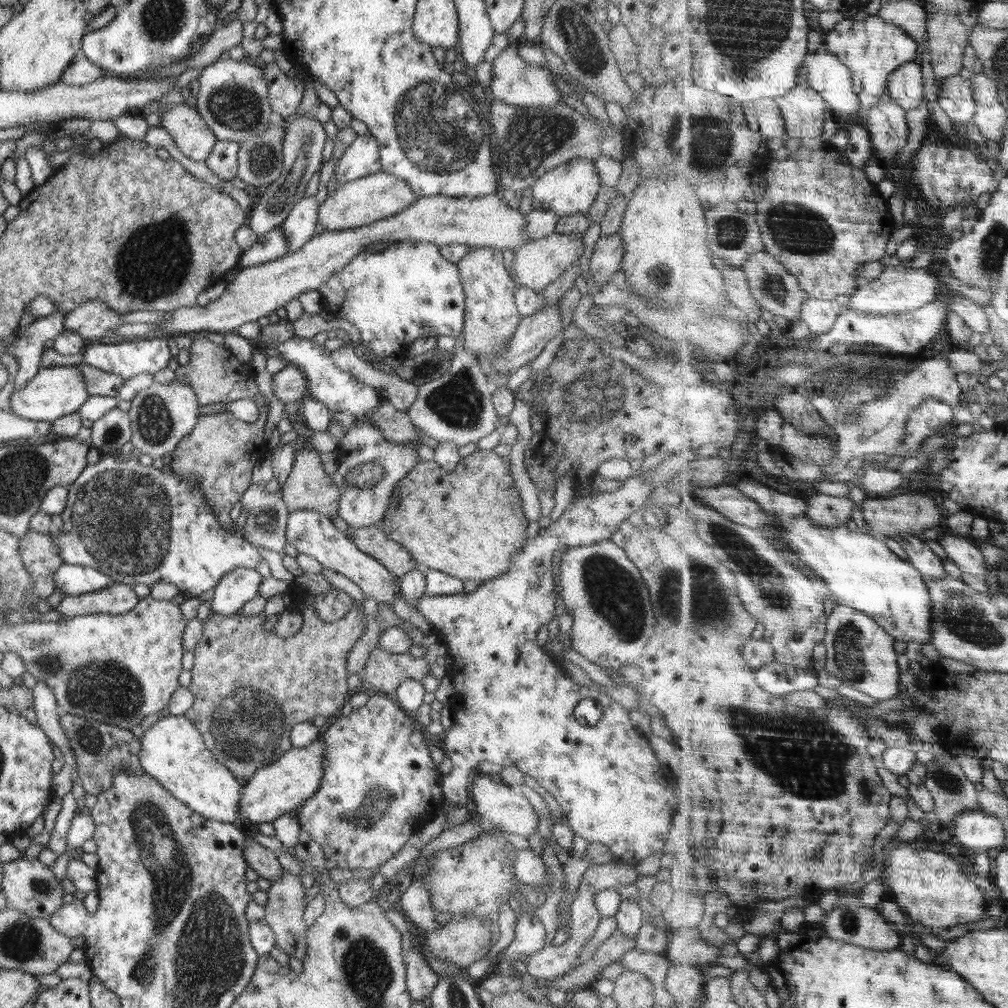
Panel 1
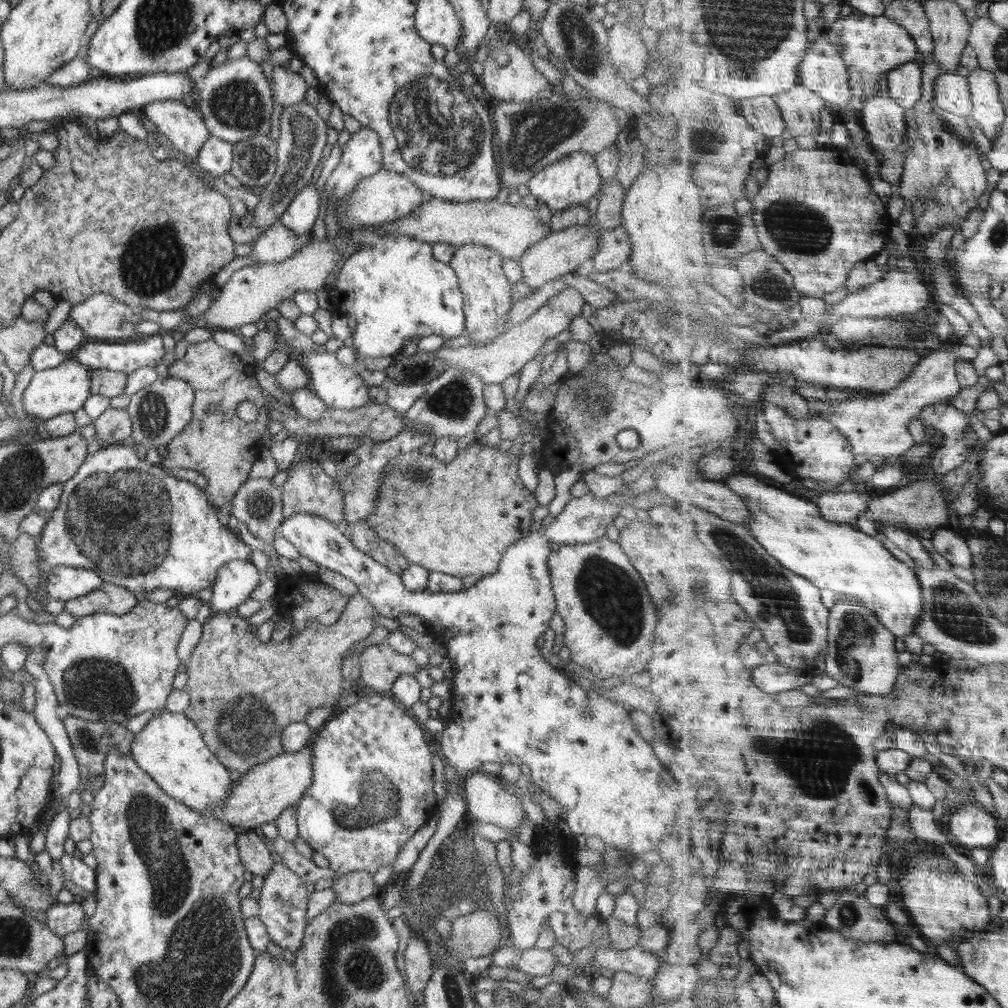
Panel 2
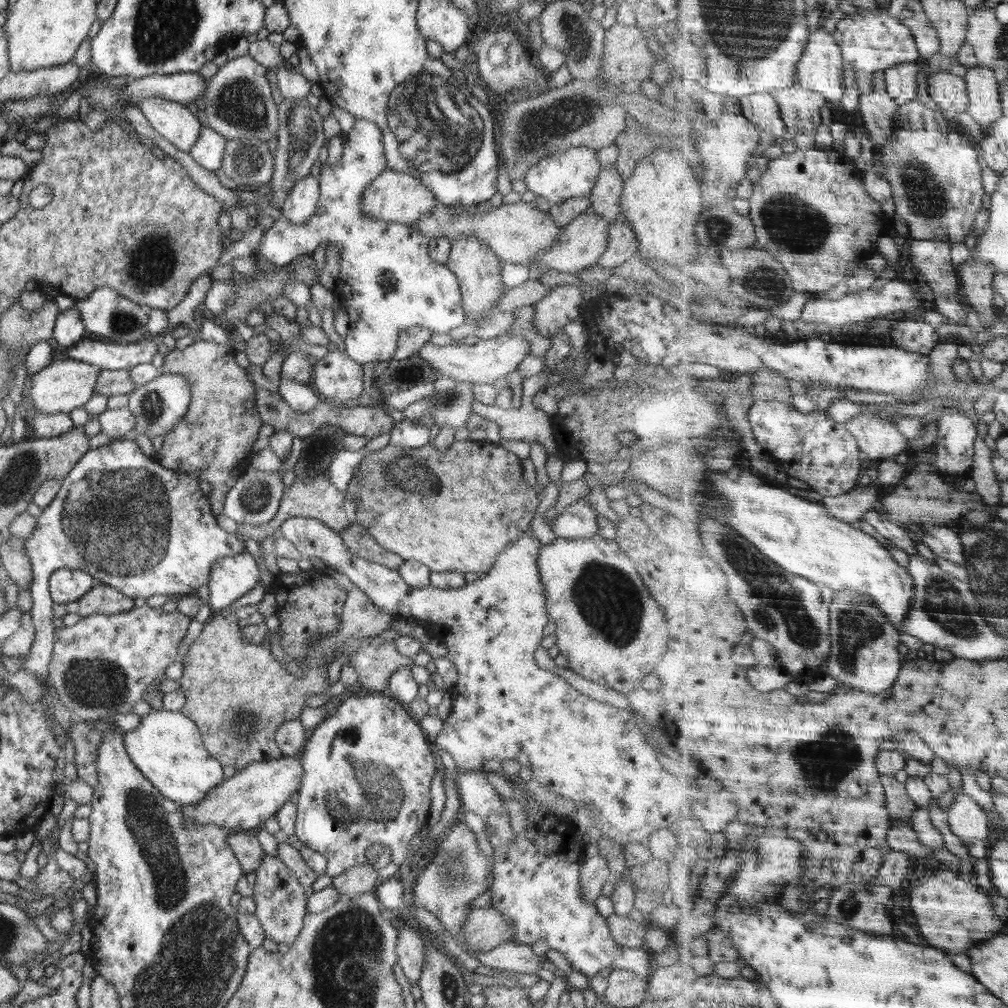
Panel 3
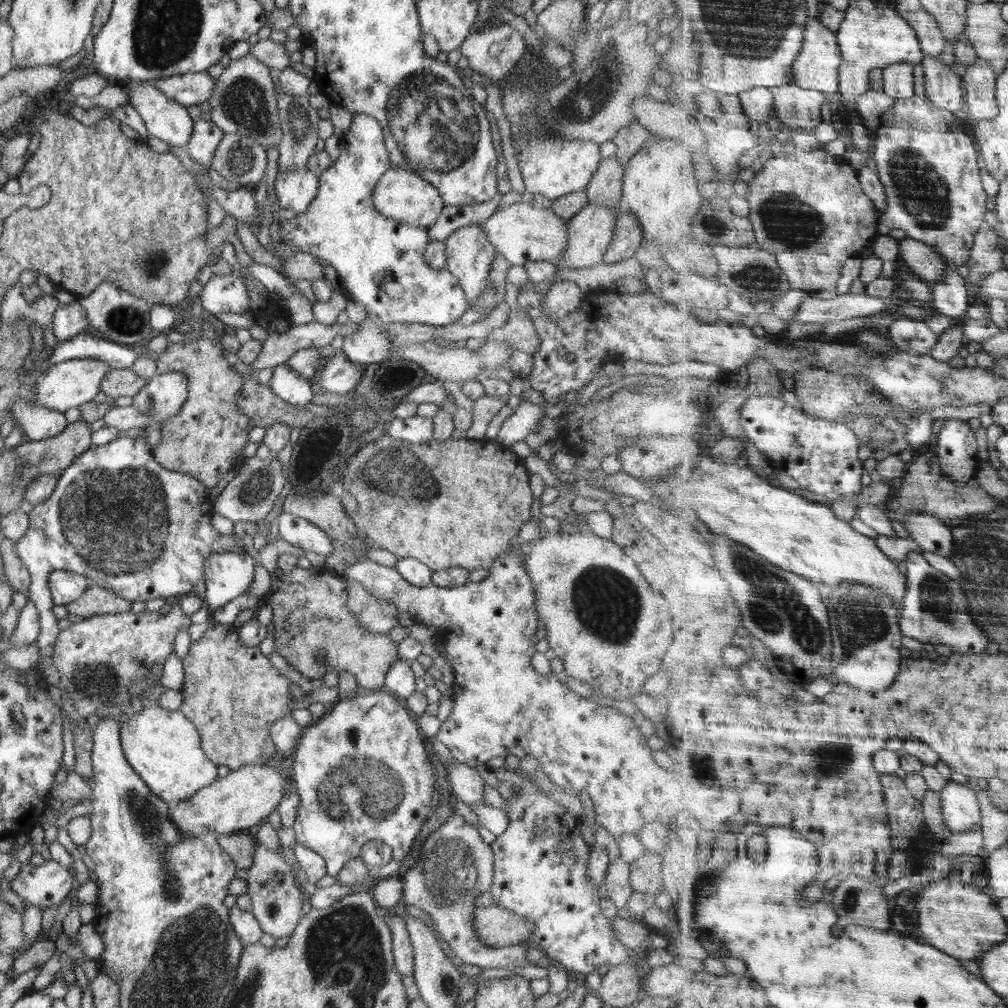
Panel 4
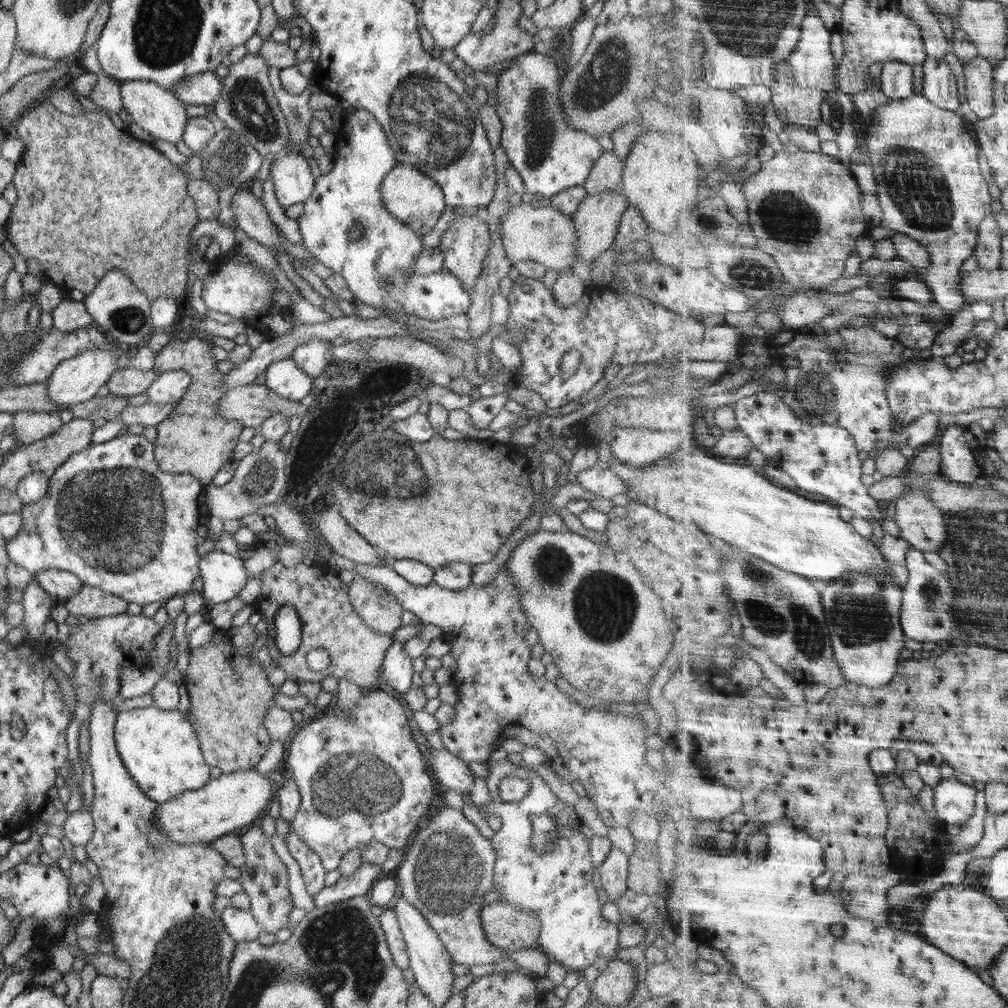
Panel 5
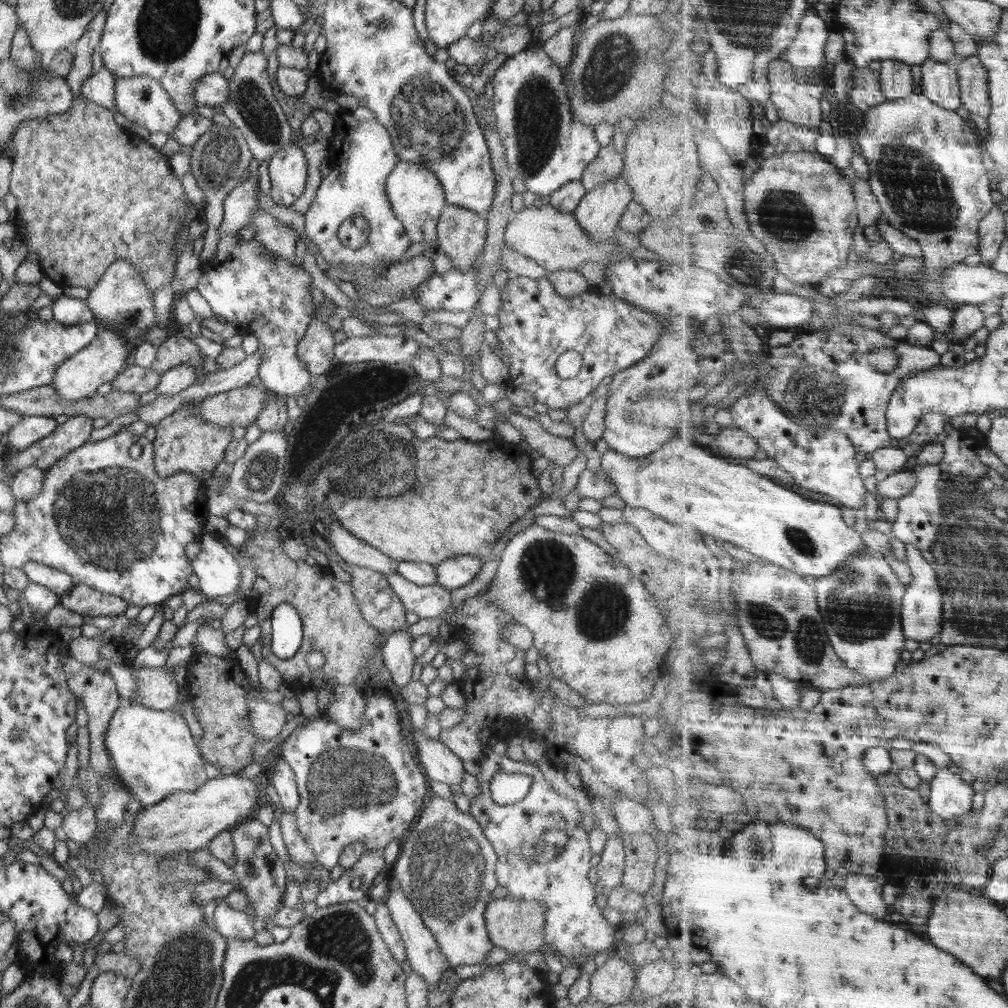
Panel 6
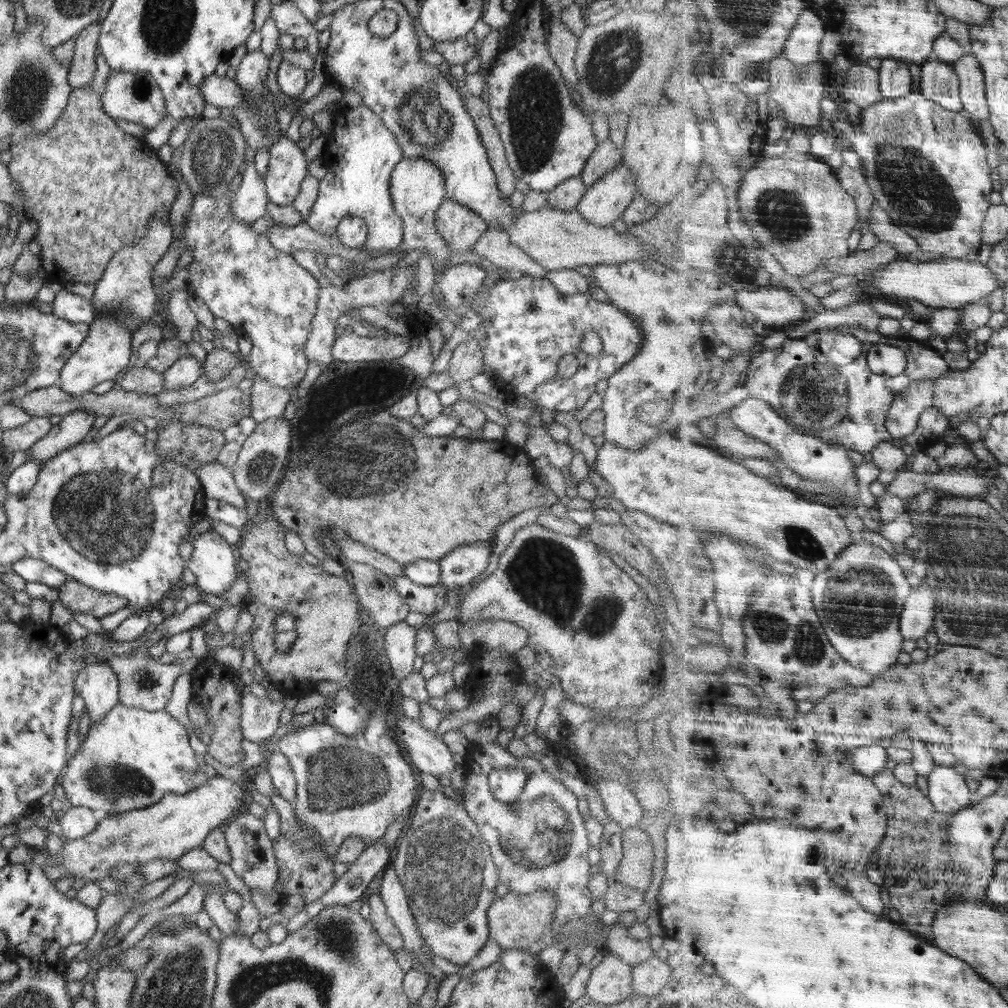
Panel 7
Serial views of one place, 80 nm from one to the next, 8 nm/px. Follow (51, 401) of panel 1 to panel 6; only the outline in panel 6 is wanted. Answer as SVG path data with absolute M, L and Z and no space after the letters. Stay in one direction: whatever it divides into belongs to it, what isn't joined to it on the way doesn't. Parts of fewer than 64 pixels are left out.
M100 325L96 338L58 367L51 385L66 400L80 400L92 396L98 386L113 381L123 370L130 347L116 331Z

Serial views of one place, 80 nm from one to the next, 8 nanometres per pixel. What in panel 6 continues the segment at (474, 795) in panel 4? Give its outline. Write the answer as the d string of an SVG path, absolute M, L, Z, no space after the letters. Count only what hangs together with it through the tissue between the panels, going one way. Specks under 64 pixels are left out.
M420 729L412 730L418 752L418 763L428 780L447 784L458 789L463 782L463 762L442 742L426 738Z

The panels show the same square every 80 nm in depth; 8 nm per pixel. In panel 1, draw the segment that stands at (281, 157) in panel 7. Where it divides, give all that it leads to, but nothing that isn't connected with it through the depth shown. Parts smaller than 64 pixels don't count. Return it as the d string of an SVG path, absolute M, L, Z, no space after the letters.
M304 195L288 213L281 227L290 254L298 252L316 235L318 207L319 203L314 196Z

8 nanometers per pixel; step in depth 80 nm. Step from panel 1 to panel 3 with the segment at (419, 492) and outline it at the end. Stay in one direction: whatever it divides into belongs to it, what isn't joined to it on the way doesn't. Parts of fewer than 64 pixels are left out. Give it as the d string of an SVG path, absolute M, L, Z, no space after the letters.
M471 439L454 441L445 453L439 451L430 442L424 446L414 448L404 448L403 446L388 443L379 450L369 452L360 461L358 470L350 479L344 493L347 500L353 500L358 505L356 506L355 522L363 526L380 546L401 556L404 560L417 560L419 563L425 564L431 572L459 572L463 575L466 572L475 572L480 575L488 573L497 556L504 552L511 542L530 533L530 520L536 515L540 502L534 488L525 481L522 474L521 458L504 449L502 445L496 442L491 443L486 439L480 441L472 441Z

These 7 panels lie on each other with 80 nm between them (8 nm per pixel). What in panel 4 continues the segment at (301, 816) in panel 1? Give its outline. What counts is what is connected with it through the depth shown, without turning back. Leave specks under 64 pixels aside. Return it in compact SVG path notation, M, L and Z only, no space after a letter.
M371 690L371 694L366 694L366 696L356 695L352 700L336 701L325 715L302 729L302 734L298 736L298 746L289 758L288 764L293 778L293 787L278 803L276 811L281 816L282 825L286 825L288 828L293 827L296 841L299 844L310 848L324 858L327 874L330 876L336 877L346 862L358 857L362 846L370 840L379 840L381 843L385 843L392 849L393 859L402 860L408 855L415 838L420 834L422 823L429 817L430 802L432 802L432 794L435 790L435 776L425 750L423 735L419 732L415 717L404 706L403 701L384 690Z

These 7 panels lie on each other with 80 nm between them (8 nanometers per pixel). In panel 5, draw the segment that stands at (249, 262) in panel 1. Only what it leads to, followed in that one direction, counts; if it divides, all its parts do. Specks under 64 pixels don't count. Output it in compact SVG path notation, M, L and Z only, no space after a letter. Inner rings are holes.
M362 109L345 112L343 123L333 133L336 151L332 169L315 180L314 192L305 200L302 215L296 219L301 246L344 277L354 299L381 308L388 317L414 314L433 321L467 314L471 292L447 269L413 276L414 262L424 250L422 237L391 216L384 206L381 182L398 162L375 116ZM354 226L362 230L356 239L350 237Z

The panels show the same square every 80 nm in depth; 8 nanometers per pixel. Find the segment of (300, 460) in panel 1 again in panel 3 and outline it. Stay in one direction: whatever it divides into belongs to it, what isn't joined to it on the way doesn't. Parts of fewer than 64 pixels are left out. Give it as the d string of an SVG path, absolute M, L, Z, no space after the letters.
M323 474L316 476L303 476L303 478L295 478L294 484L284 489L284 494L280 499L278 514L274 516L274 526L278 528L287 518L302 517L314 518L323 522L328 528L340 533L349 527L350 520L346 517L344 511L344 491L339 491L330 481L329 477Z

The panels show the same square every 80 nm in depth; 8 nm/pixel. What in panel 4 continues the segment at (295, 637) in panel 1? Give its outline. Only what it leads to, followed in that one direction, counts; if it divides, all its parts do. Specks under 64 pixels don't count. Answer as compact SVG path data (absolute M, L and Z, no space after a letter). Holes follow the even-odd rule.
M347 581L347 609L366 629L381 635L398 626L399 610L392 603L376 598L358 581ZM210 621L200 640L192 640L188 654L182 662L183 704L179 711L198 730L204 755L216 767L226 766L230 771L248 765L266 765L278 751L270 737L272 724L284 716L292 716L291 702L294 699L288 691L288 686L292 683L290 679L272 666L269 657L263 655L258 646L244 646L240 643L237 629L232 624L213 621Z

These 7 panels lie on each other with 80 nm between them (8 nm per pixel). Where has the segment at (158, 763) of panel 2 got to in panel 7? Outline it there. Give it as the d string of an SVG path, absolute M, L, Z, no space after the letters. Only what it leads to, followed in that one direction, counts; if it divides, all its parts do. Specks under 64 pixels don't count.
M121 703L116 704L98 724L91 724L88 736L73 757L57 793L65 801L66 807L85 806L100 816L146 808L156 804L166 793L186 794L209 780L196 762L195 752L190 746L189 734L184 726L166 711L149 712L126 707Z

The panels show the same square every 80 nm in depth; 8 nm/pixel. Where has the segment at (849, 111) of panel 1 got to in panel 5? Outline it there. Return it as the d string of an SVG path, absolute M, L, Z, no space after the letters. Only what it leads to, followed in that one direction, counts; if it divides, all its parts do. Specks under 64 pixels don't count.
M815 11L803 25L801 42L788 60L792 72L802 88L835 89L839 86L839 65L832 50L834 31L826 28Z

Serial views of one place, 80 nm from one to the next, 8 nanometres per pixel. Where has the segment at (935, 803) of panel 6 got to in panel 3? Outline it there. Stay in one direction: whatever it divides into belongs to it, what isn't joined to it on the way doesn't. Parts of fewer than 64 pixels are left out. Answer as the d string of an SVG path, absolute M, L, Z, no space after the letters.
M966 790L954 794L955 801L949 810L949 824L955 835L964 843L984 840L987 842L992 834L991 816L982 805Z

